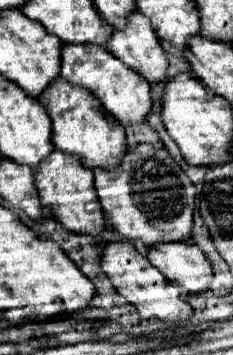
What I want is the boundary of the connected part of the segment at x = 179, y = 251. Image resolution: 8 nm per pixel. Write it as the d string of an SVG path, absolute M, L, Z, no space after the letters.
M167 242L153 244L147 254L149 262L173 284L187 292L203 292L213 280L213 268L207 256L193 244Z

